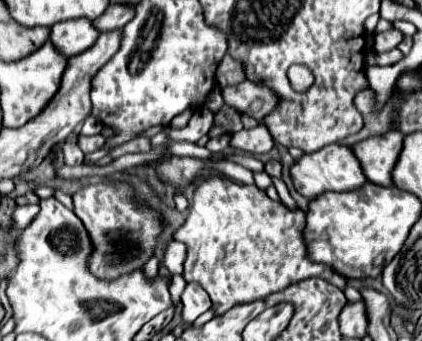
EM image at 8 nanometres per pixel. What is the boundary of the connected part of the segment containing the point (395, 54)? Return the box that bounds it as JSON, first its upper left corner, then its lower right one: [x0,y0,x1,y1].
[366,48,402,66]

